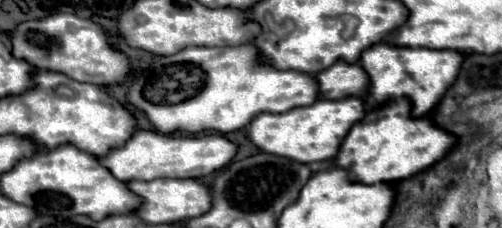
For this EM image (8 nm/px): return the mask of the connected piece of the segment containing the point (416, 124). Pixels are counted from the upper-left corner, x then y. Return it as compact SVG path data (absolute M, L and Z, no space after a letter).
M400 98L374 108L372 120L370 114L366 114L360 122L352 126L340 146L340 154L336 156L334 166L348 170L354 182L400 182L442 160L454 144L454 134L436 126L430 116L414 118L412 102L408 98Z

